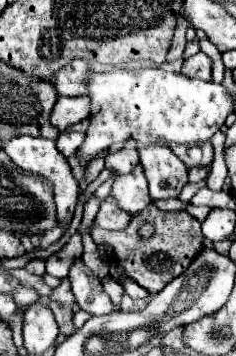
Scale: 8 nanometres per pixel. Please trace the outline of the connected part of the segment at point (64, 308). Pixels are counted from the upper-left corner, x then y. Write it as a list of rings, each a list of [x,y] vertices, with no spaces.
[[[64,279],[61,282],[60,287],[52,289],[52,295],[48,297],[50,301],[50,307],[52,307],[52,313],[56,317],[56,323],[60,327],[60,333],[70,337],[76,333],[76,327],[74,327],[74,305],[76,305],[76,299],[72,295],[71,284],[68,279]]]

